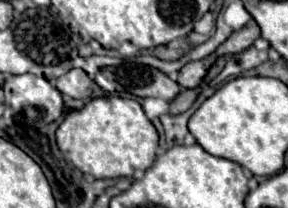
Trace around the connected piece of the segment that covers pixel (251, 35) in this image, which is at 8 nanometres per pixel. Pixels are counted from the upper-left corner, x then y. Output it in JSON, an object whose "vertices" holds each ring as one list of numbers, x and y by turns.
{"vertices":[[250,20,244,28,236,30,226,42,222,42,216,52,218,52,220,56,222,56,222,54,238,54,238,52,250,48,252,42,254,42,258,36,260,36,260,28,258,28,258,24,256,24,254,20]]}

